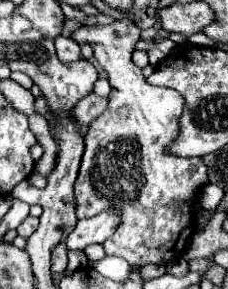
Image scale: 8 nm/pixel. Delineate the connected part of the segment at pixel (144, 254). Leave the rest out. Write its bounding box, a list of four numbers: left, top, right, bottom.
[71,17,209,267]

